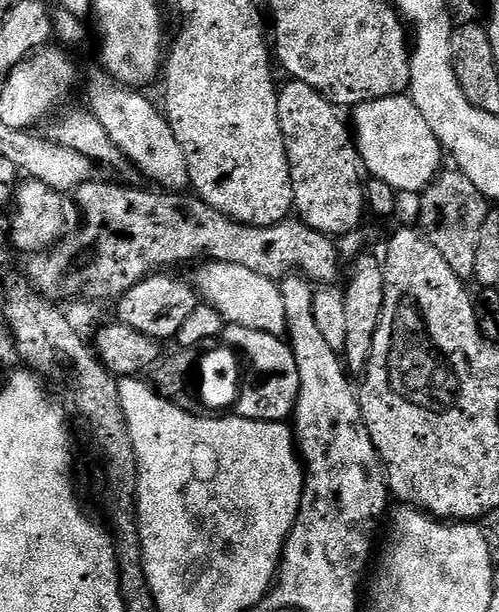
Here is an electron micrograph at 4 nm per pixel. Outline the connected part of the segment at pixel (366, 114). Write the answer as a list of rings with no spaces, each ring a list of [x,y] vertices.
[[[396,96],[366,102],[354,107],[353,114],[353,141],[359,148],[362,165],[370,177],[385,180],[385,184],[404,195],[418,195],[430,186],[441,170],[441,147],[429,124],[425,124],[425,116],[417,112],[410,97]]]

